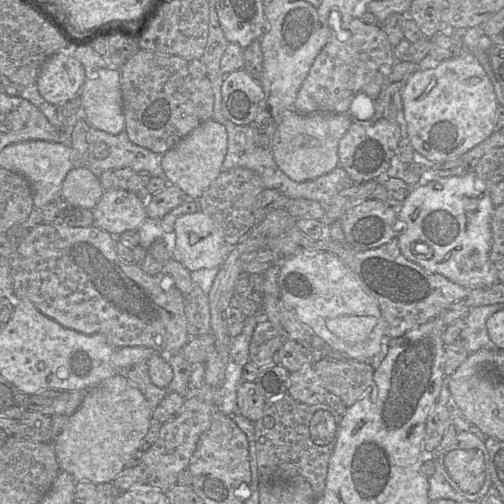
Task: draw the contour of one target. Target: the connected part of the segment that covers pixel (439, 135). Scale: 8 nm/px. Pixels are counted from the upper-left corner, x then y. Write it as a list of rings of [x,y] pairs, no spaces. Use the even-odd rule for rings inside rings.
[[[464,45],[458,56],[437,64],[426,64],[413,73],[403,88],[402,100],[407,136],[415,152],[429,161],[442,162],[462,157],[495,131],[498,104],[494,88],[483,66]]]

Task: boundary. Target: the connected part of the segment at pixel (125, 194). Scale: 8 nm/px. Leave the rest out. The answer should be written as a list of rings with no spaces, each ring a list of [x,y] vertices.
[[[123,189],[103,191],[103,195],[92,210],[94,225],[117,238],[129,230],[139,230],[148,219],[146,213],[146,201],[142,201],[135,194]]]

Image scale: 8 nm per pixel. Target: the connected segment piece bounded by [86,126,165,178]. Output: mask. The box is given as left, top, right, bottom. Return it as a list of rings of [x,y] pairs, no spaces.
[[[90,126],[86,139],[90,146],[104,142],[109,148],[109,155],[106,158],[90,159],[88,162],[88,168],[98,178],[106,170],[118,168],[130,168],[136,173],[146,170],[151,176],[165,178],[161,165],[162,154],[133,143],[125,129],[118,134],[110,134]]]

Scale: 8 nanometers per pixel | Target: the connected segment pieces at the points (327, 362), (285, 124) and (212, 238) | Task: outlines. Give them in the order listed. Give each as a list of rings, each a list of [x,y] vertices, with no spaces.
[[[316,358],[313,367],[323,387],[340,397],[346,407],[353,405],[368,392],[374,375],[370,362],[351,358]]]
[[[288,108],[281,114],[280,122],[271,141],[271,151],[277,166],[292,180],[304,182],[322,176],[339,165],[339,141],[348,131],[352,119],[349,114],[304,114]]]
[[[202,211],[179,216],[175,221],[173,233],[172,257],[191,272],[219,268],[233,247],[226,243],[218,225]]]

